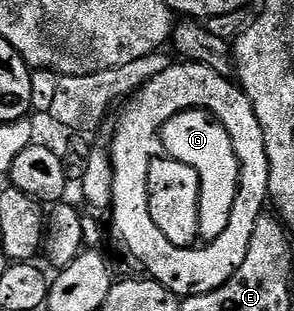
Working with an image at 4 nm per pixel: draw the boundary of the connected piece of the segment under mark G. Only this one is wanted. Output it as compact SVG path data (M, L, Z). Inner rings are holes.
M185 110L167 120L161 127L159 146L166 155L182 161L198 173L201 194L198 200L198 224L200 237L205 242L214 242L229 227L233 218L233 205L237 195L237 185L241 182L239 160L231 144L229 134L217 123L212 114L204 110Z

